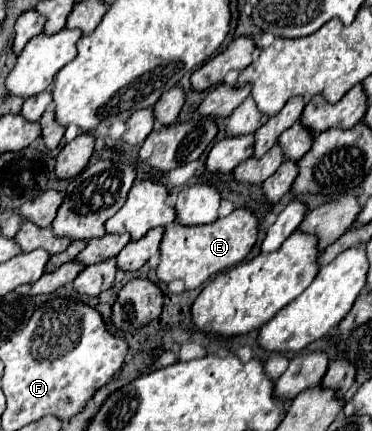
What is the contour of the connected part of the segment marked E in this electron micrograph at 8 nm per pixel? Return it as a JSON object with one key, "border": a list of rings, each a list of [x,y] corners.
{"border":[[[238,208],[232,214],[202,226],[178,226],[174,221],[164,227],[160,242],[160,264],[156,268],[158,280],[162,284],[170,284],[172,280],[184,280],[186,290],[194,290],[202,286],[210,276],[240,264],[252,250],[256,238],[258,220],[252,212],[244,208]]]}

